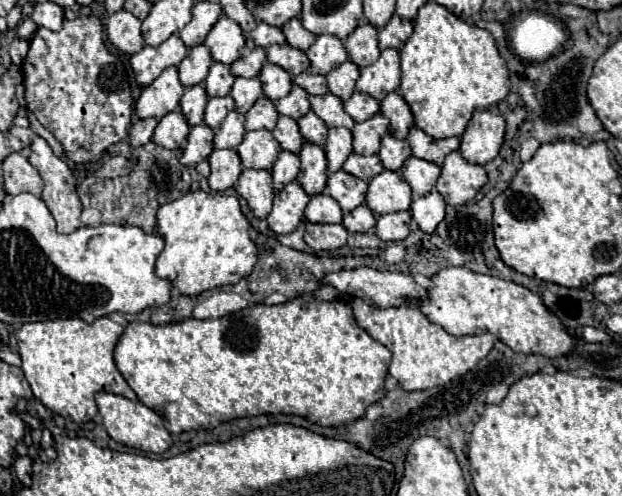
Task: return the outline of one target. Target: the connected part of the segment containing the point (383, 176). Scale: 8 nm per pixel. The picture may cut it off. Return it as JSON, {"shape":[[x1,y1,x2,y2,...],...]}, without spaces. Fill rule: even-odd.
{"shape":[[387,169,369,183,365,195,365,205,375,215,407,211,411,201,413,201,413,193,409,183,403,179,399,171,387,171]]}

